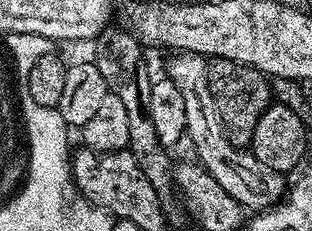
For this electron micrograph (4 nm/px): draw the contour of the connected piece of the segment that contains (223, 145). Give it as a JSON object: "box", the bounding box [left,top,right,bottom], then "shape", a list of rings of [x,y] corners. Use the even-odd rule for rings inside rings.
{"box":[164,50,287,213],"shape":[[[179,50],[170,56],[164,65],[165,76],[179,87],[185,100],[185,136],[194,147],[197,162],[245,210],[257,213],[271,208],[287,192],[287,176],[259,162],[249,148],[230,143],[210,92],[207,58],[188,50]]]}

